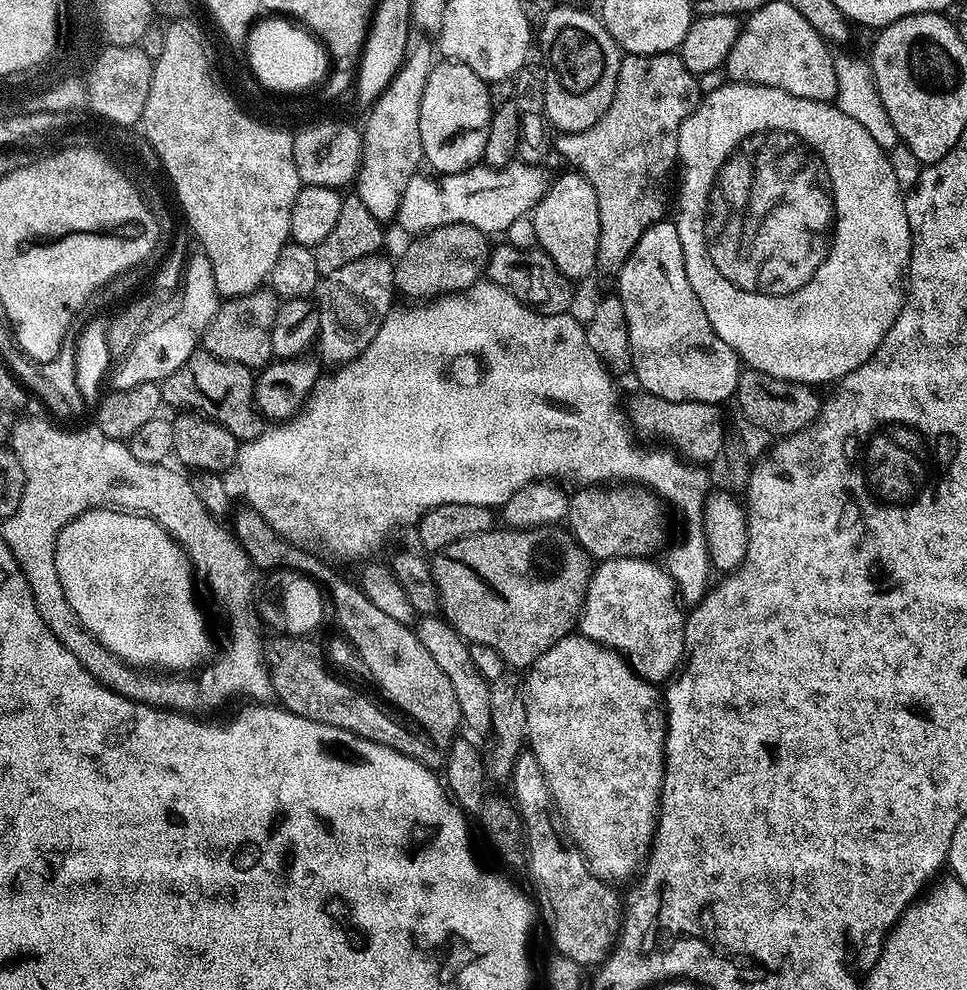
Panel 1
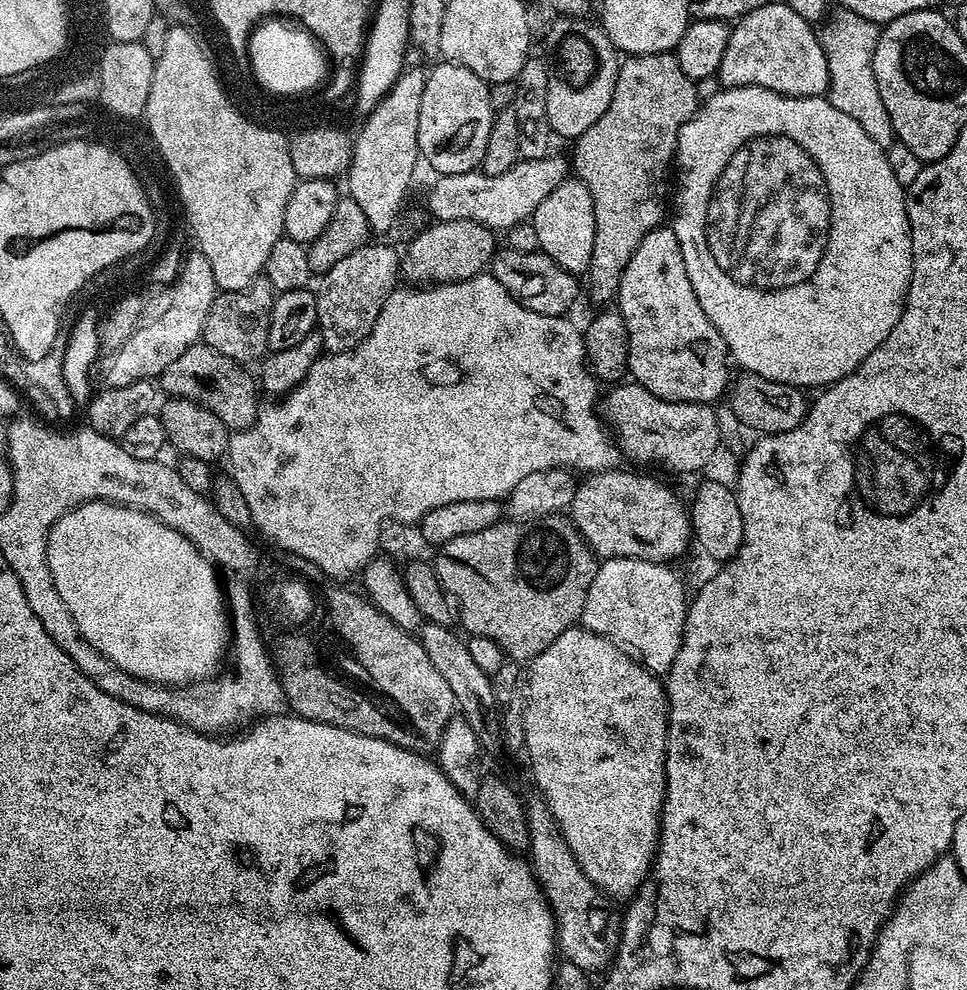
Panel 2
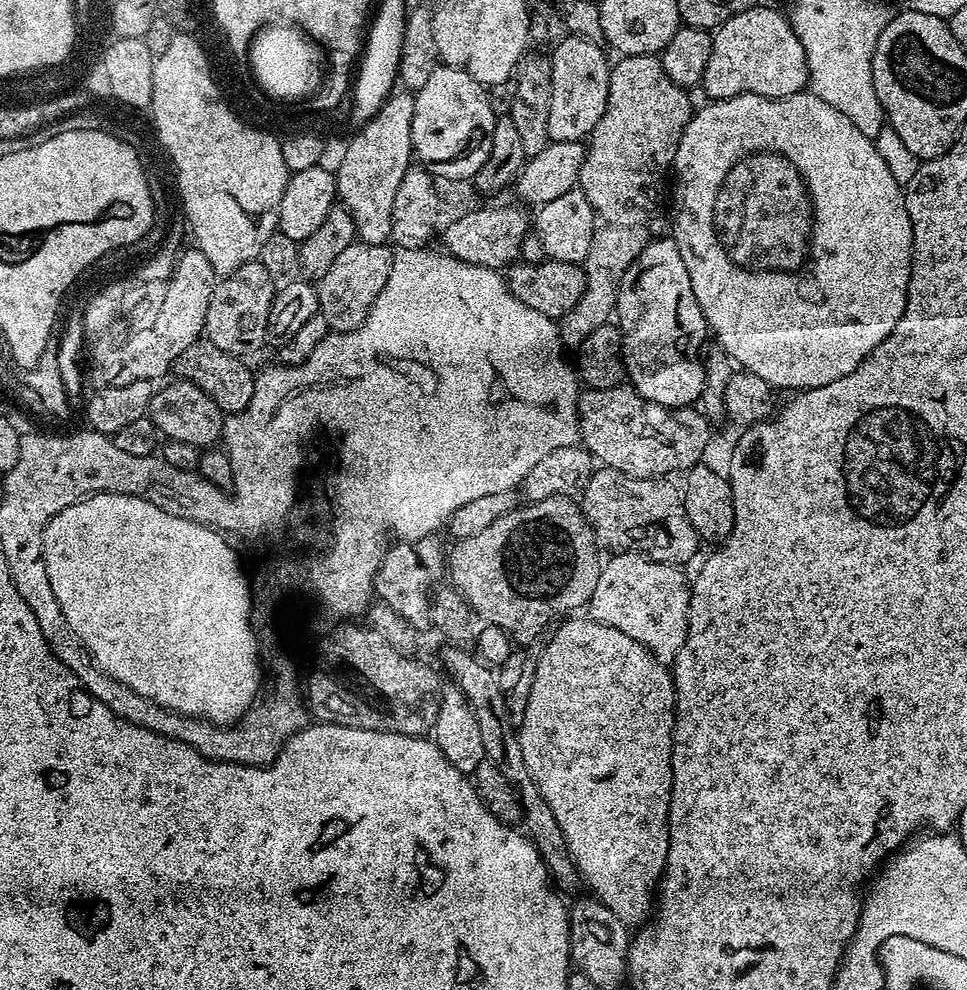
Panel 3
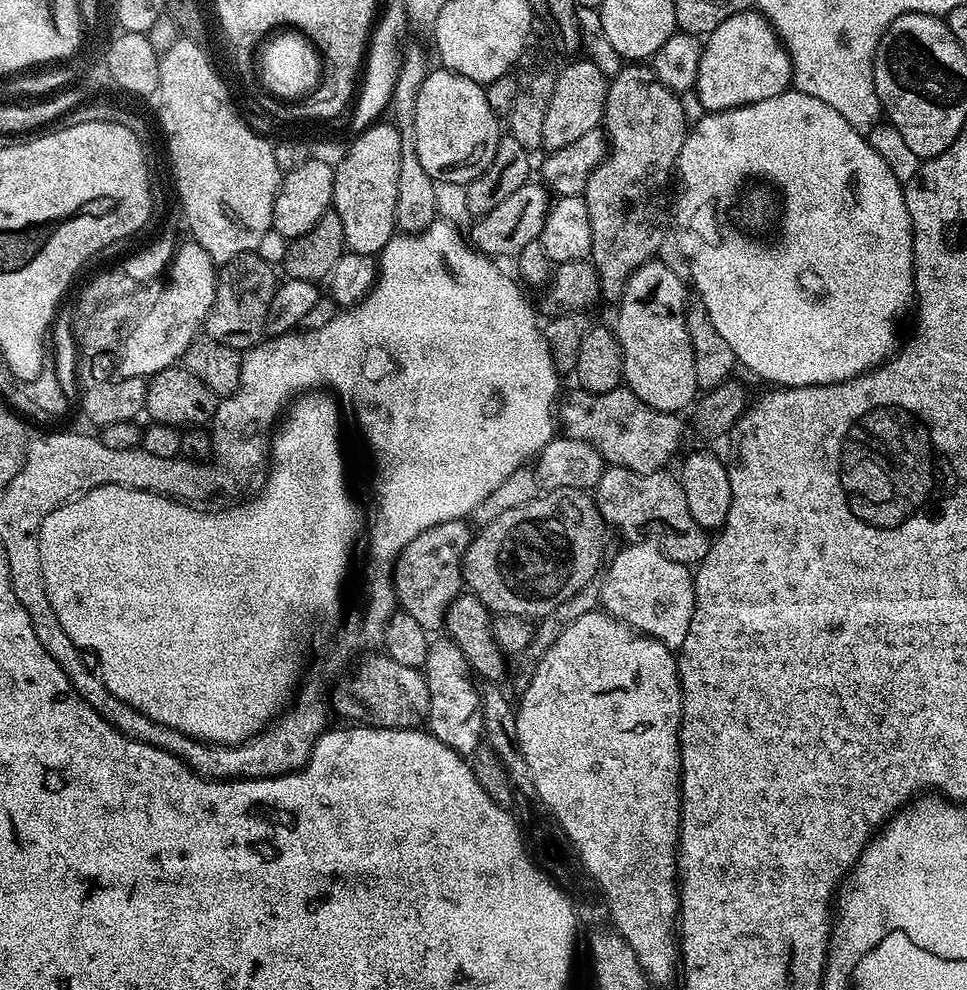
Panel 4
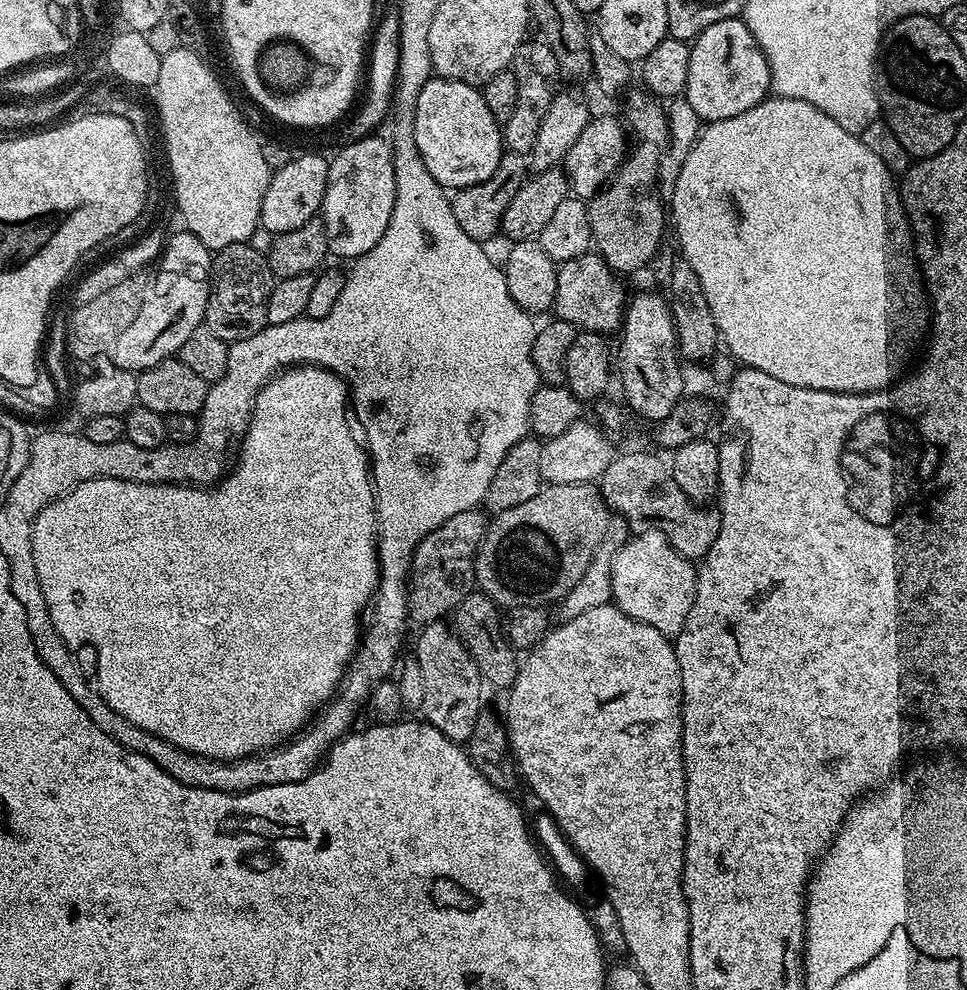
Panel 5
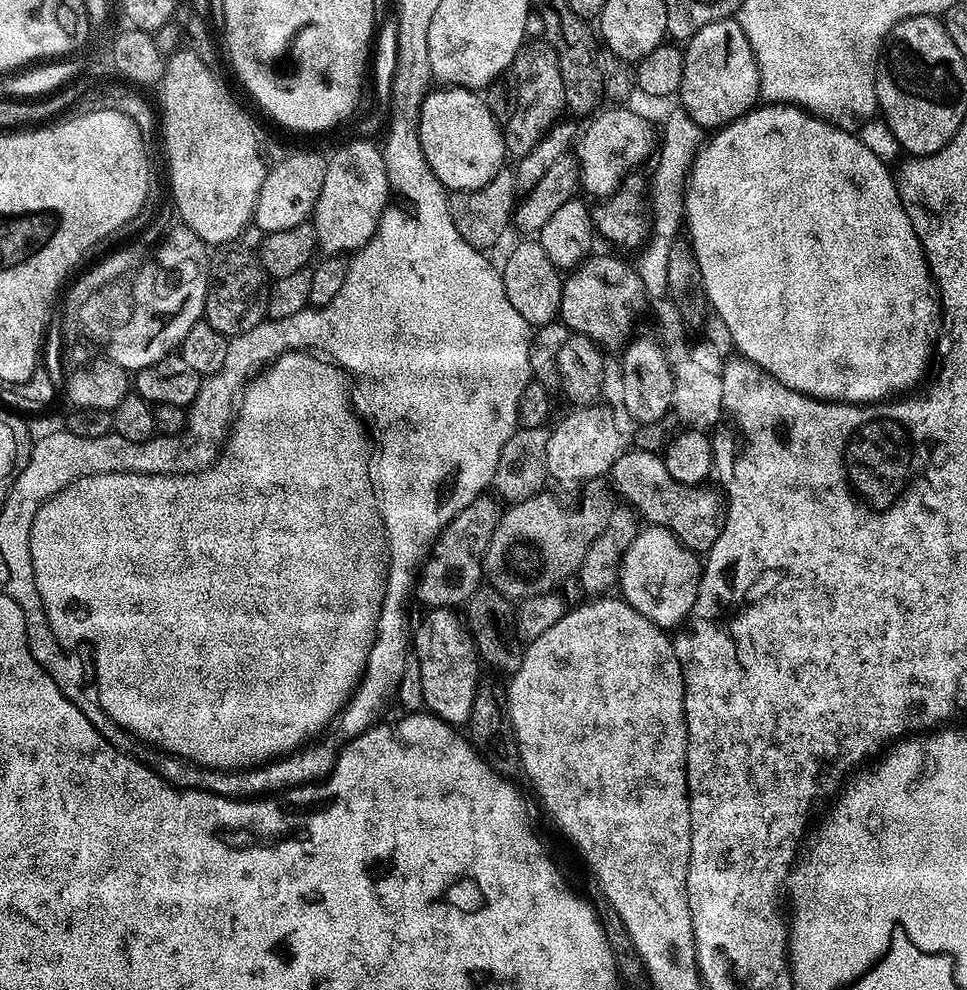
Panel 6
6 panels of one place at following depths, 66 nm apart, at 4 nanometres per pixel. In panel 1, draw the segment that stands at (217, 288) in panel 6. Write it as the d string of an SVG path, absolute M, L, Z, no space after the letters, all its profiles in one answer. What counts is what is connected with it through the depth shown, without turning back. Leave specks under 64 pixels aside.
M268 286L245 296L225 299L216 309L210 326L206 326L203 351L226 362L241 364L253 370L263 369L273 359L270 330L274 330L274 318L278 318L281 303L281 297Z

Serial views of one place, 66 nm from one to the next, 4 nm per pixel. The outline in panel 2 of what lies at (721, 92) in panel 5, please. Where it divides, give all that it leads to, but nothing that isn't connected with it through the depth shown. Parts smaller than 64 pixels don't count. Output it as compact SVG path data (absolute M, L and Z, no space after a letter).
M766 2L762 6L758 6L758 10L750 10L745 16L739 17L739 19L731 25L725 53L722 54L722 60L720 62L718 80L721 80L721 85L723 85L724 88L745 88L751 84L757 84L760 88L769 88L783 96L824 96L828 91L828 56L824 53L824 47L821 39L818 37L818 32L815 32L812 28L815 27L813 27L806 18L802 18L802 14L790 10L790 6L786 6L782 2L776 2L776 4Z

